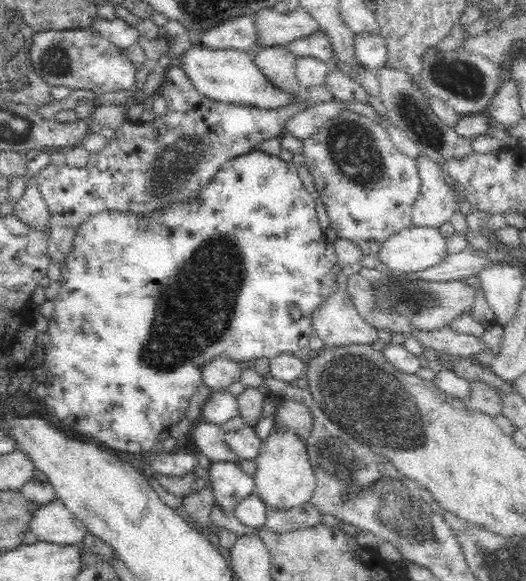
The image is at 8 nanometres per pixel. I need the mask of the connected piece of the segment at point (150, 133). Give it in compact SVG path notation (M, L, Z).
M174 62L166 69L159 89L158 94L168 101L167 111L164 114L156 116L149 123L127 121L120 124L115 128L116 134L107 141L106 146L98 154L88 155L88 162L82 168L50 163L42 169L38 177L34 178L51 213L48 221L51 228L48 251L52 260L64 262L76 231L90 216L106 211L150 212L158 206L168 204L170 200L182 200L189 193L196 192L202 184L208 184L212 176L218 172L218 167L228 159L252 151L258 141L282 134L284 121L291 114L303 109L303 107L288 107L268 110L240 103L230 104L212 100L196 88L178 62Z

